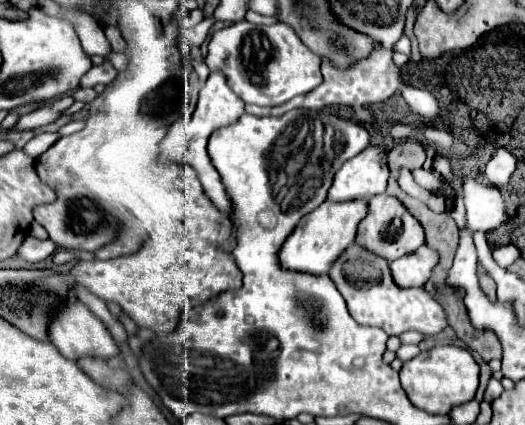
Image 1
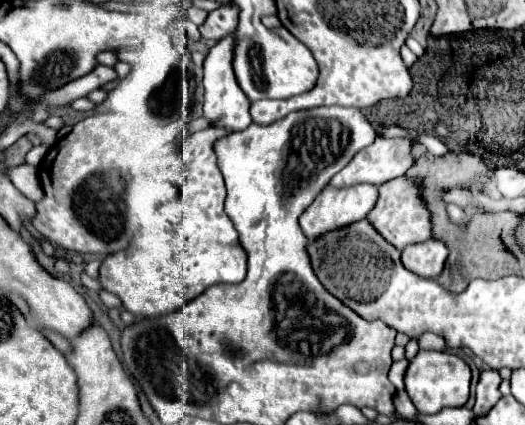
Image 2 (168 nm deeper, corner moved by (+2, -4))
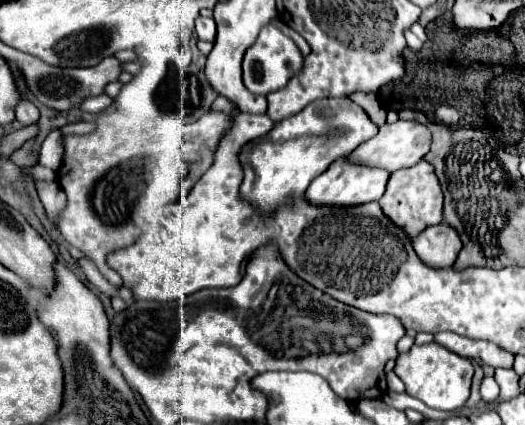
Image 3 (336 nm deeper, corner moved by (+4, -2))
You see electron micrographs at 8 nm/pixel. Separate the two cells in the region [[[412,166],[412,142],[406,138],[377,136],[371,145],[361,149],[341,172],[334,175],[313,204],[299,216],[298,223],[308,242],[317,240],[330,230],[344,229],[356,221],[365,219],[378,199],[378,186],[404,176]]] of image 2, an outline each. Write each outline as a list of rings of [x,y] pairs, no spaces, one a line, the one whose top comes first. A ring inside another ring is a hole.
[[[379,135],[371,145],[355,154],[352,161],[349,161],[341,172],[334,175],[330,185],[337,189],[345,189],[362,183],[381,186],[392,179],[404,176],[412,166],[412,142],[406,138],[386,138]]]
[[[362,183],[349,186],[345,189],[337,189],[328,184],[318,194],[313,204],[299,216],[298,223],[308,242],[317,240],[322,234],[330,230],[344,229],[356,221],[361,221],[372,211],[378,199],[378,186]]]

